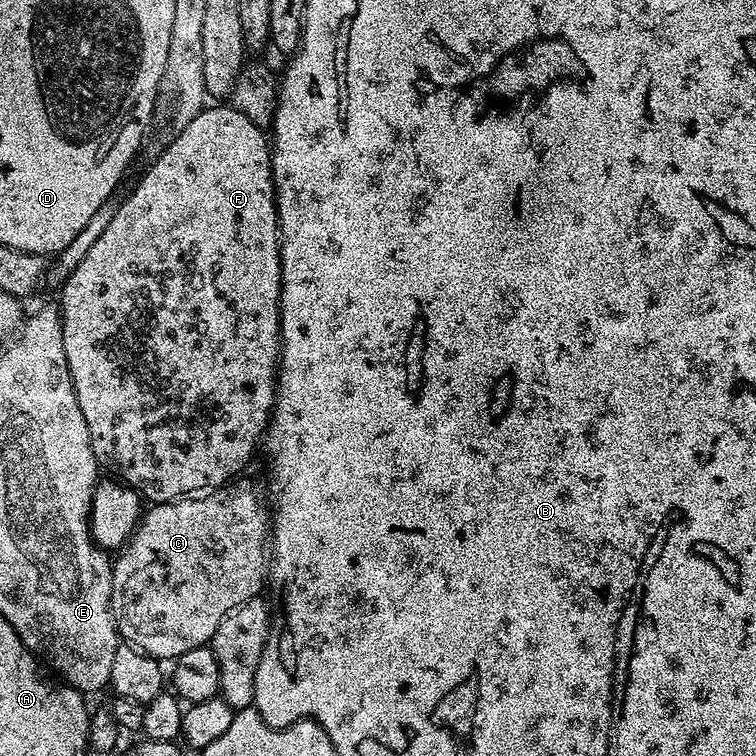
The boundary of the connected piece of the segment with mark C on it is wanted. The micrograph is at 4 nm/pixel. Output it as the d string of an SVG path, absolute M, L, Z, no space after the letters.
M237 483L235 486L225 486L209 490L199 498L181 498L170 504L152 504L141 515L140 523L128 537L127 544L115 553L112 560L112 616L116 620L116 630L123 643L132 645L145 656L155 656L161 662L175 661L176 657L186 654L186 650L203 648L211 641L220 623L227 618L238 606L247 600L257 599L260 592L266 588L266 573L270 568L270 516L266 511L266 504L260 501L260 496L252 488Z

